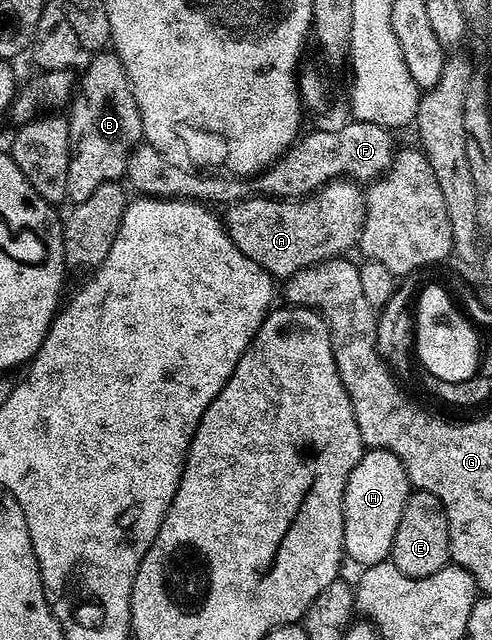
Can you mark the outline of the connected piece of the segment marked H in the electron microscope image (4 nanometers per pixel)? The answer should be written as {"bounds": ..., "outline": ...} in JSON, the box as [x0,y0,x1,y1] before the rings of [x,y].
{"bounds":[343,449,411,567],"outline":[[[386,449],[362,452],[359,463],[349,473],[345,484],[343,507],[344,556],[360,567],[390,560],[395,543],[395,527],[411,492],[409,477],[399,458]]]}

